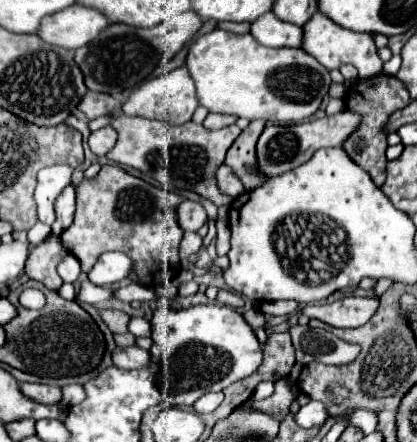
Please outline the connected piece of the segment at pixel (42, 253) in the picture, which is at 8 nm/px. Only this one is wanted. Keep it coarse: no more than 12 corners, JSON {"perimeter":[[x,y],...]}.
{"perimeter":[[60,236],[32,248],[26,274],[58,290],[58,262],[68,254]]}

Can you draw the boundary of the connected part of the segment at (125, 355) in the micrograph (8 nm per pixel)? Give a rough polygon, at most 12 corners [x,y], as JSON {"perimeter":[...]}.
{"perimeter":[[138,346],[116,348],[112,360],[118,368],[138,370],[150,364],[148,350]]}

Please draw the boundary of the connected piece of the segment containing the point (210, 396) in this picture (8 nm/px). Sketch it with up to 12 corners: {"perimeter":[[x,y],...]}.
{"perimeter":[[208,392],[192,408],[198,414],[216,410],[224,394]]}

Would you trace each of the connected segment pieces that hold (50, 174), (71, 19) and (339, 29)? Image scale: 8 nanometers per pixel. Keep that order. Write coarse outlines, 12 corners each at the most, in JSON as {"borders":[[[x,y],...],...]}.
{"borders":[[[70,166],[38,172],[40,222],[54,222],[54,198],[71,183]],[[82,4],[40,24],[48,44],[78,50],[110,26],[104,12]],[[324,14],[304,26],[304,50],[328,70],[382,74],[374,34],[344,30]]]}

